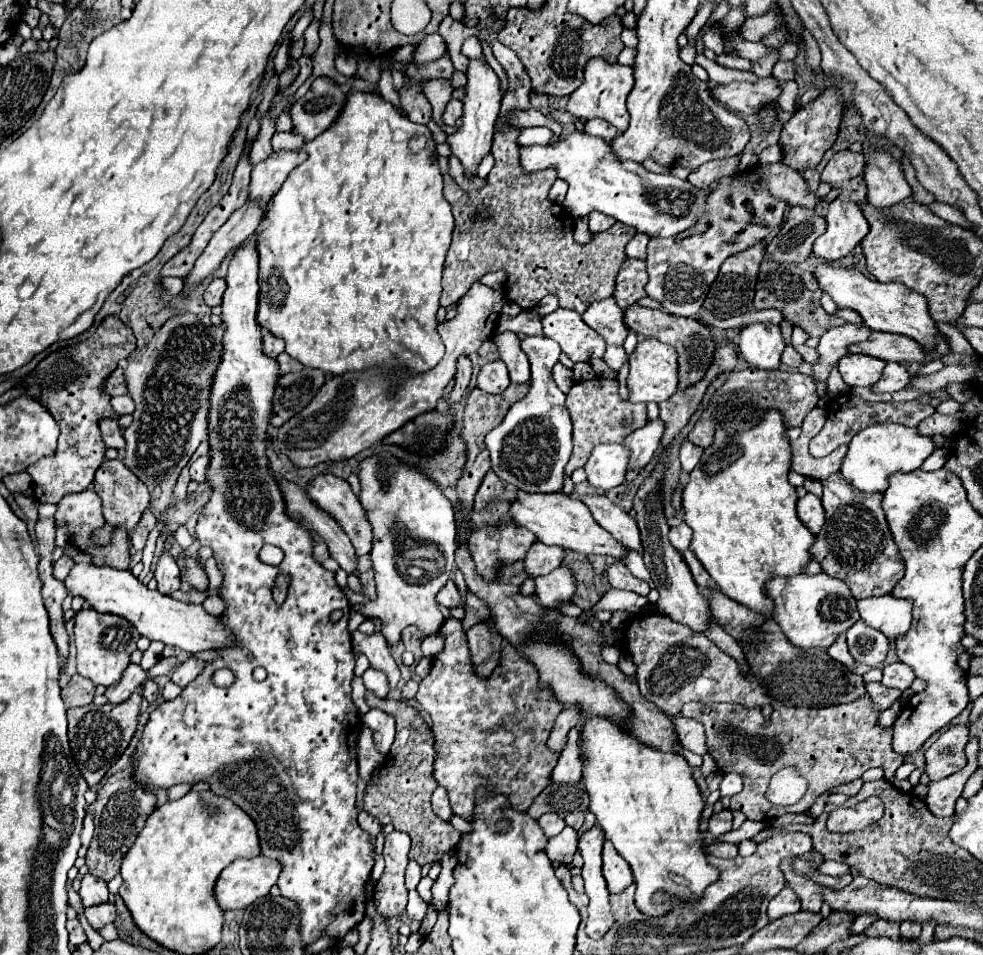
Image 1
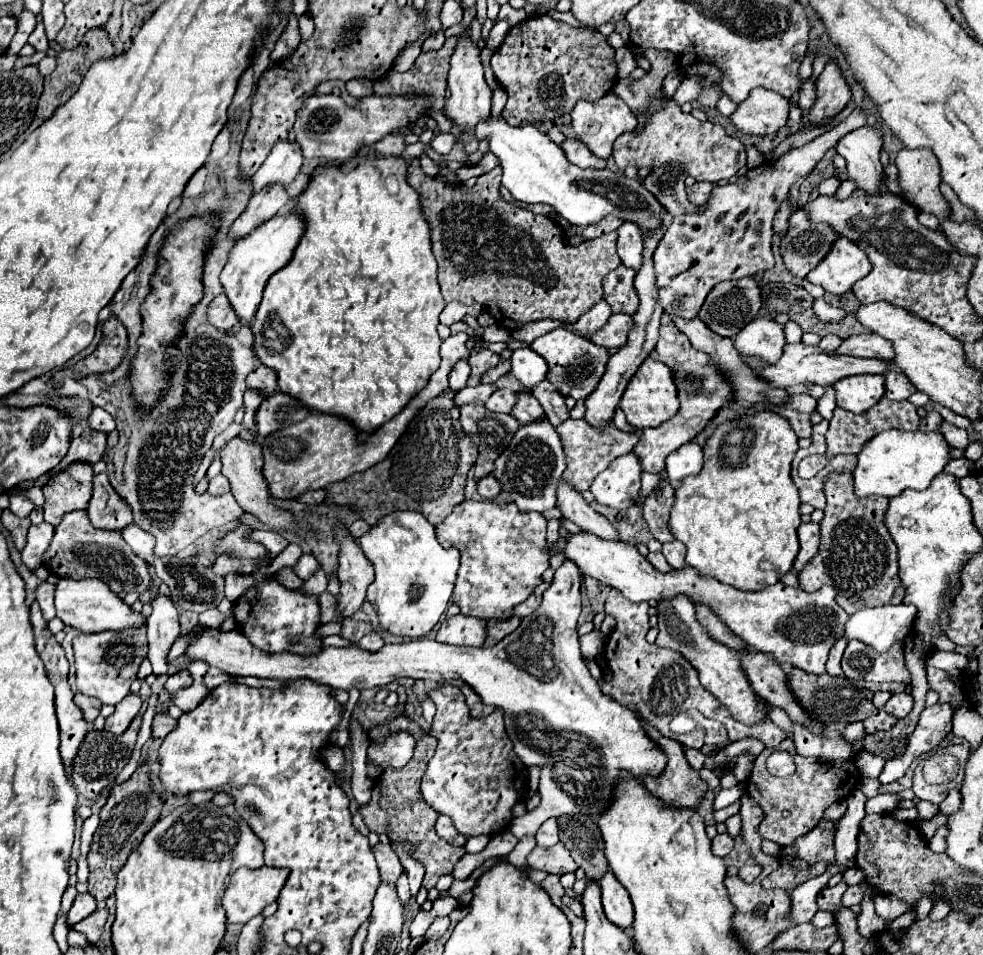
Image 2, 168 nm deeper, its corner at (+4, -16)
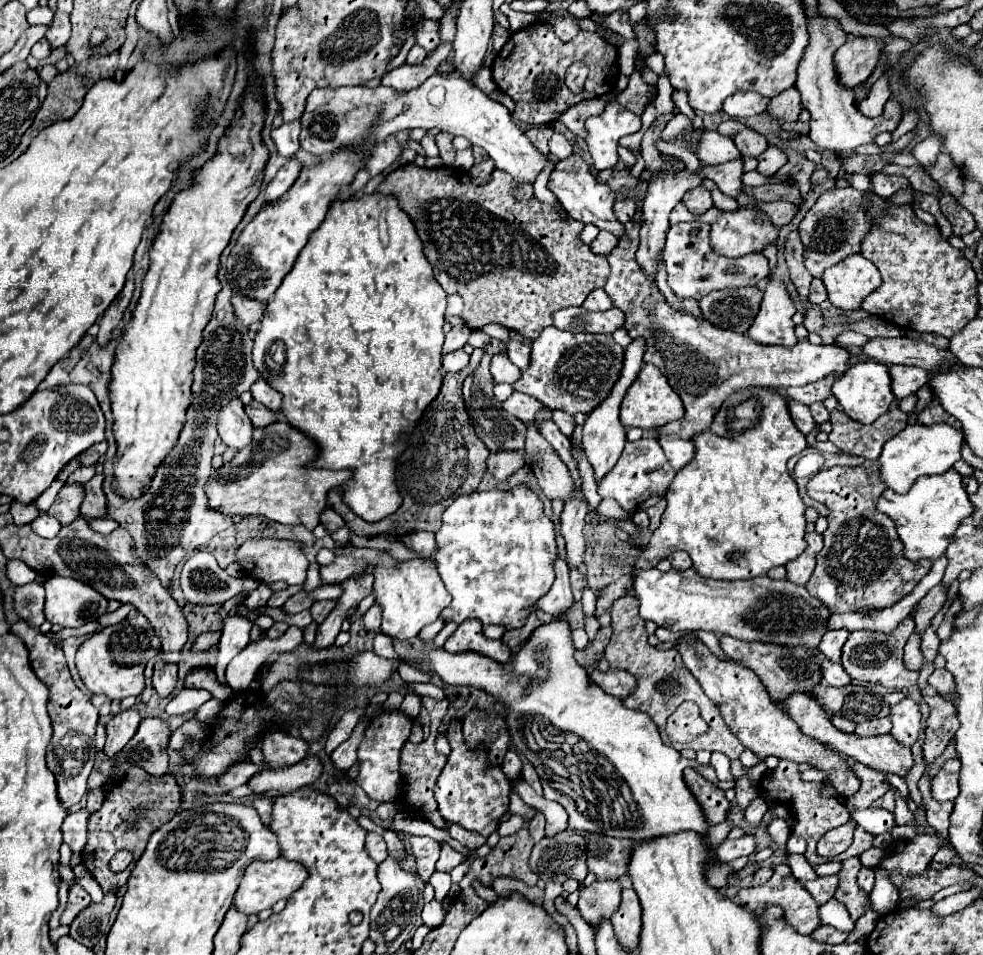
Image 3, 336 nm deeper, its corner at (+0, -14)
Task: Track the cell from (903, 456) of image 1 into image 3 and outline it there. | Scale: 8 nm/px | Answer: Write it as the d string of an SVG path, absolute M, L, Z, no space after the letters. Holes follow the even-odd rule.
M943 422L931 426L925 424L907 426L895 438L885 442L883 452L879 456L879 480L897 494L907 494L907 490L911 490L911 486L921 476L933 476L951 470L951 466L961 458L961 442L963 432Z

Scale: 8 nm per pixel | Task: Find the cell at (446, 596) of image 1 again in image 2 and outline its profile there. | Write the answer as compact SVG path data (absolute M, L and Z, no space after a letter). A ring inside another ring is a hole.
M463 614L447 618L437 632L439 642L455 644L455 646L481 648L485 638L487 638L487 622L475 620L471 616L463 616Z

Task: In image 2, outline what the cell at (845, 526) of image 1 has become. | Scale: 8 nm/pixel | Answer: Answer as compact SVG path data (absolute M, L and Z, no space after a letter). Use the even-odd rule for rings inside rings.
M831 472L825 478L825 518L821 520L821 548L817 556L799 572L799 584L805 592L815 592L821 586L833 586L837 590L835 602L847 612L853 614L867 606L885 606L885 604L899 604L905 596L905 586L899 578L899 566L897 566L897 546L887 532L887 526L883 524L885 512L889 506L889 498L883 496L867 496L859 498L853 492L853 474L851 472Z

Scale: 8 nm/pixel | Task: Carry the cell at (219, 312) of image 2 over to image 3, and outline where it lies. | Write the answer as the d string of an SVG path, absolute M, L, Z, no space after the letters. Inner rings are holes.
M235 294L231 304L235 306L235 316L239 318L241 324L249 326L253 322L259 322L263 318L263 310L265 310L265 302L259 302L259 300L251 300L251 298L245 298L241 294Z

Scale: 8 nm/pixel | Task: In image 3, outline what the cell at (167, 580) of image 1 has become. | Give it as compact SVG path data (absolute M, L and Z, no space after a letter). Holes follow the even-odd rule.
M157 664L157 672L153 672L153 688L159 696L169 696L177 684L177 664Z

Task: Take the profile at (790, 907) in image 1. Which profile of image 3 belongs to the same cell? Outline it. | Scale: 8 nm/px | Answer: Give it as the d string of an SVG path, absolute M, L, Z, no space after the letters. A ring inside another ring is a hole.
M823 876L823 878L815 880L815 882L803 882L803 888L815 898L815 902L819 902L819 906L823 906L835 894L837 876Z

